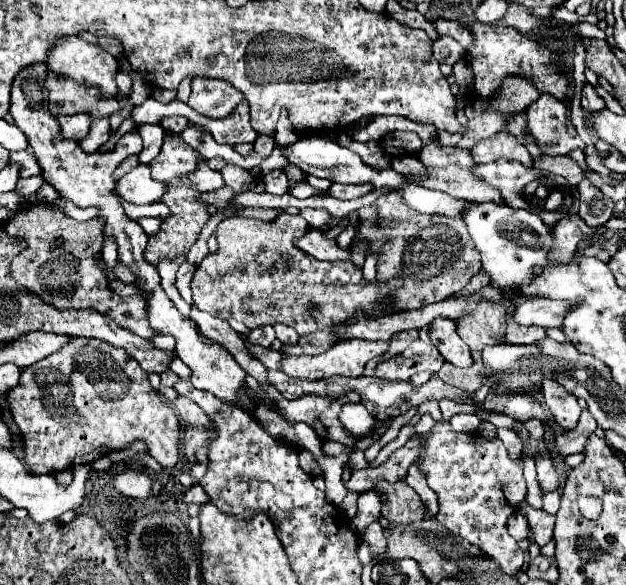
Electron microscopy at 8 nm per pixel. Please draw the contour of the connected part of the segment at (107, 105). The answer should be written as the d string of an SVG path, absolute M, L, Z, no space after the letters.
M48 73L48 89L52 115L88 113L94 121L110 117L112 113L120 111L116 99L98 99L96 87L68 83L66 79L56 79L52 73Z

